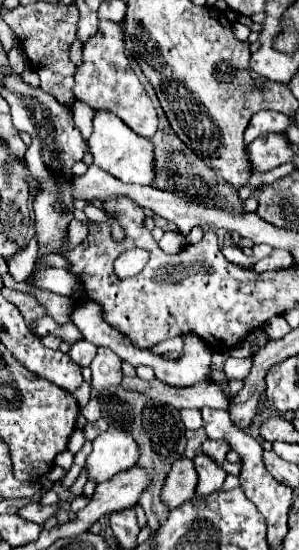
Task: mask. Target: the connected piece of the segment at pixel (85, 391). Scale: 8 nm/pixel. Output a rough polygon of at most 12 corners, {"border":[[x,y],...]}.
{"border":[[88,381],[80,385],[74,395],[80,407],[92,399],[92,385]]}

